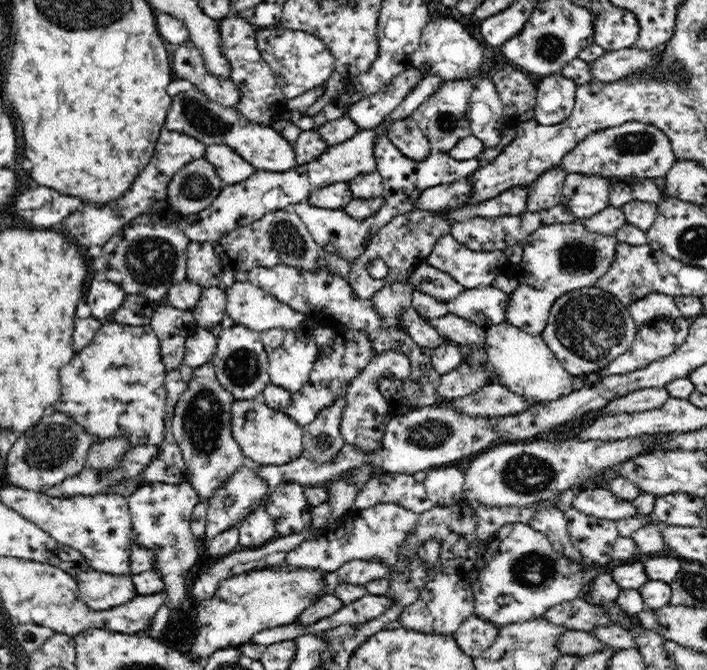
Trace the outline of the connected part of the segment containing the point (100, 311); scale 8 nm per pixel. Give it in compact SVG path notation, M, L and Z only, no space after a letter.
M93 280L88 285L86 302L91 308L91 316L103 325L112 322L112 316L127 297L125 290L108 281Z

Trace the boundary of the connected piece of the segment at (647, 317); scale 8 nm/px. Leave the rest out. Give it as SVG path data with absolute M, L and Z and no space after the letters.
M652 292L628 306L638 329L656 319L675 319L681 316L674 296Z

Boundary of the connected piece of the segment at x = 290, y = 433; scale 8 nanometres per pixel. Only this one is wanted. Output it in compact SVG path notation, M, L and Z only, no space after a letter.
M260 398L235 400L231 406L231 433L249 463L282 466L302 457L302 427L285 412L272 410Z

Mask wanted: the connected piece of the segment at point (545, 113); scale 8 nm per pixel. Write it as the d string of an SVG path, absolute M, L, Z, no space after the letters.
M560 74L544 76L537 84L534 119L542 126L553 126L570 117L575 108L578 84Z

